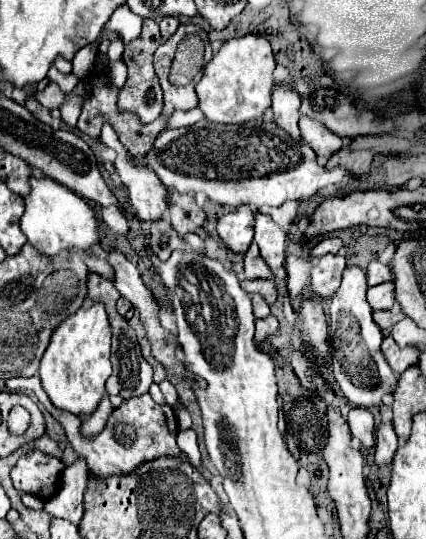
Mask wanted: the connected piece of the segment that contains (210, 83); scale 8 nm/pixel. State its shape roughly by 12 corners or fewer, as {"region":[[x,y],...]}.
{"region":[[261,35],[225,41],[195,85],[213,123],[271,107],[275,59]]}

